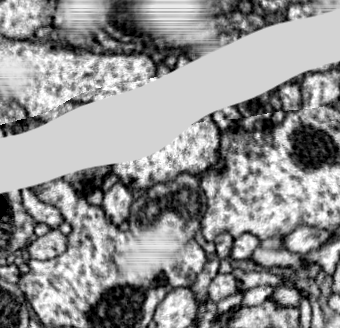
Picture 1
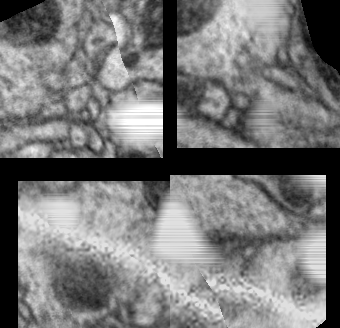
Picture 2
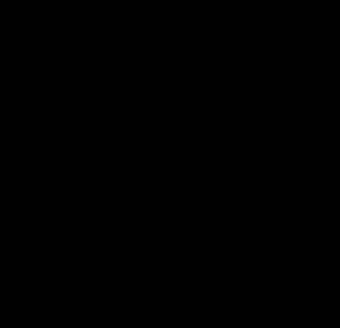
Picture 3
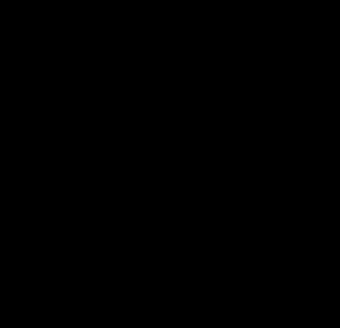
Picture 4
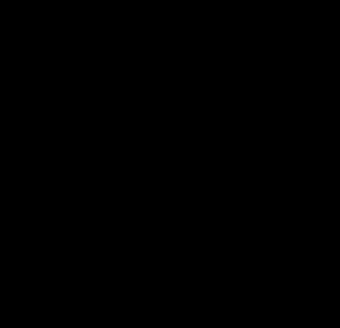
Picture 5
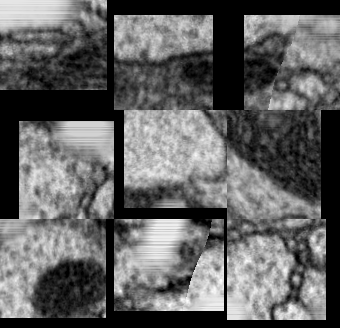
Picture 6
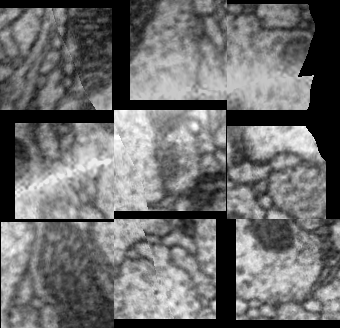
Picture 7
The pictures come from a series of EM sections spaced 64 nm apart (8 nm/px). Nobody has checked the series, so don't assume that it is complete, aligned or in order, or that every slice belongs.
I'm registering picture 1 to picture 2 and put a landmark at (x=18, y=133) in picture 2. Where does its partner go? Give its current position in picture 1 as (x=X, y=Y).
(x=299, y=265)

